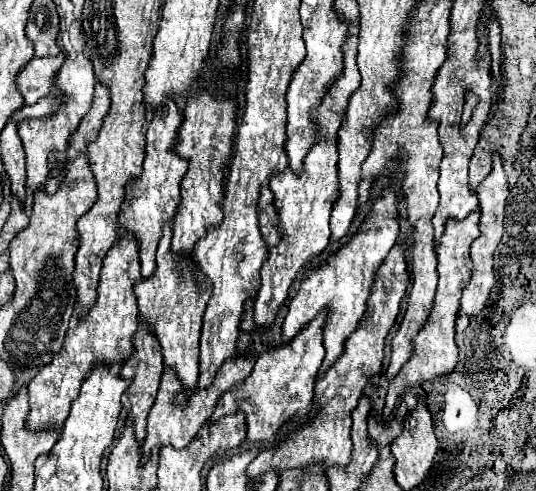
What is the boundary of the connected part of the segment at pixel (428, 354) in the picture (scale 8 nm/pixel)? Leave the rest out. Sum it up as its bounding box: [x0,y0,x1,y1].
[383,210,479,422]

